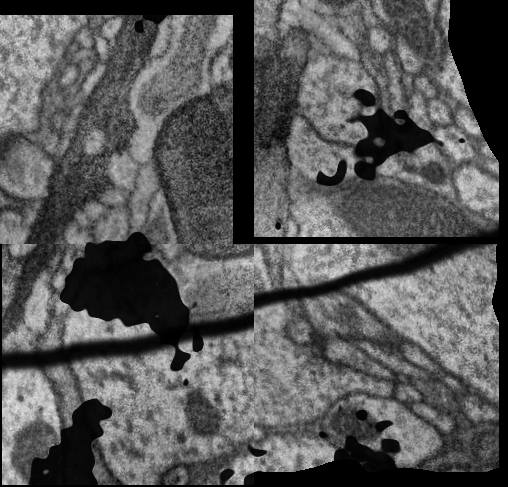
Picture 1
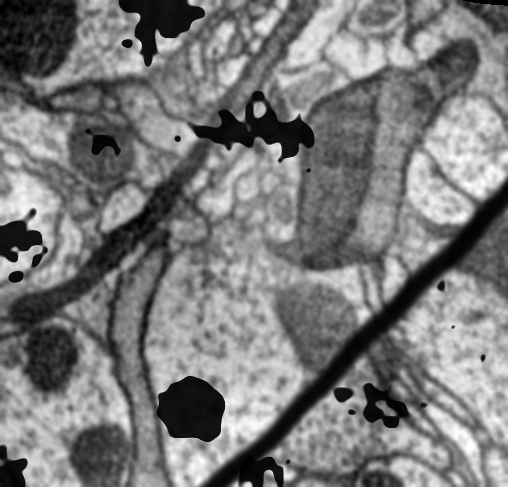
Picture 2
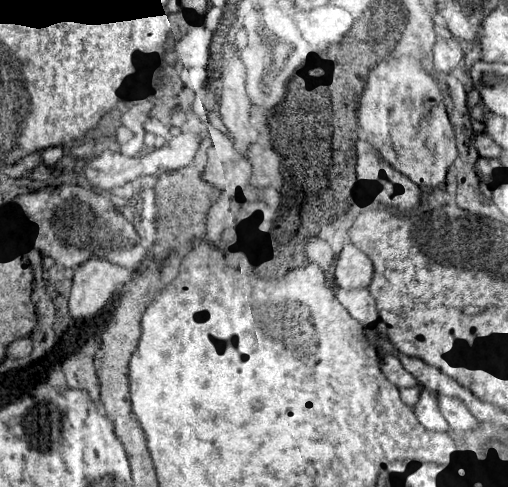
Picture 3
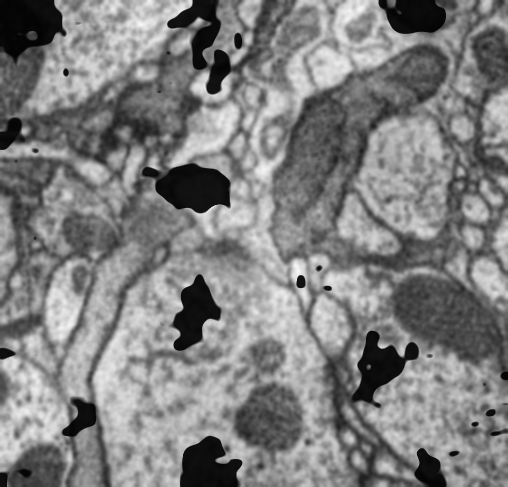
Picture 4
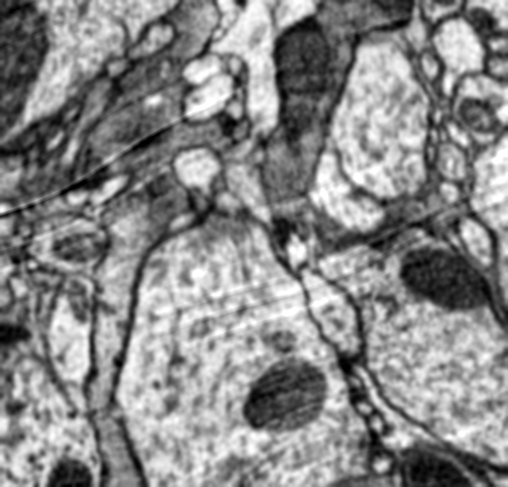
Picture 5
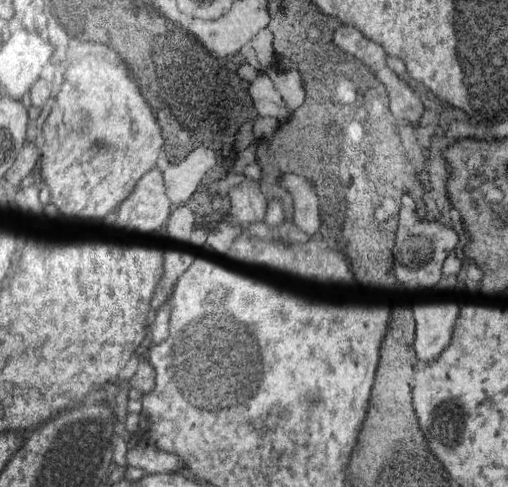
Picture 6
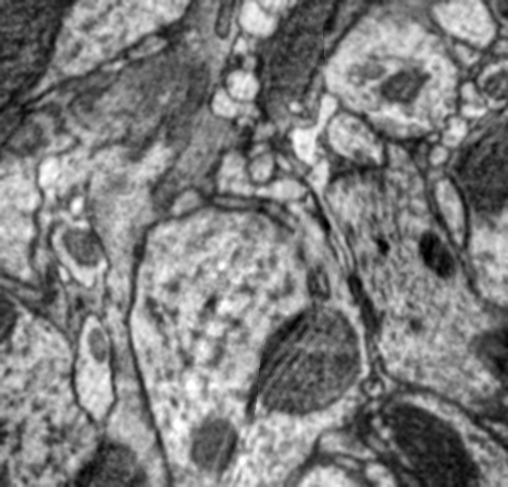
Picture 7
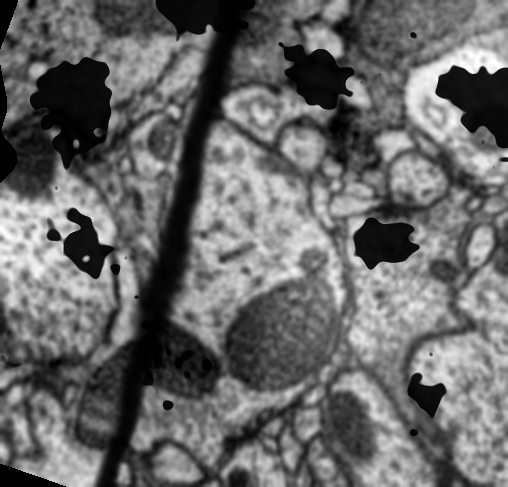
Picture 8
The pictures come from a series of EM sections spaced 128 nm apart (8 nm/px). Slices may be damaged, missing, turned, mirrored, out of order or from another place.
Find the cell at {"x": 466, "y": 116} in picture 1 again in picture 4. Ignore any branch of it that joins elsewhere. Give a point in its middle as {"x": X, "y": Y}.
{"x": 494, "y": 198}

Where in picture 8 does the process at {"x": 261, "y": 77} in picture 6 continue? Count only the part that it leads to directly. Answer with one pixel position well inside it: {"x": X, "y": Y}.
{"x": 324, "y": 43}

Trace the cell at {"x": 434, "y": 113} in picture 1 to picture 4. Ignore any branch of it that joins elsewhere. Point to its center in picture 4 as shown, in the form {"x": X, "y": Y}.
{"x": 476, "y": 212}

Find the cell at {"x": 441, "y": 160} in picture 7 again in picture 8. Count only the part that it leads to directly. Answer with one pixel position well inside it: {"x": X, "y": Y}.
{"x": 493, "y": 205}

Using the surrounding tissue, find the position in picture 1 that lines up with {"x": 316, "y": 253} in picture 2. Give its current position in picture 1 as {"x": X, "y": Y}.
{"x": 222, "y": 244}

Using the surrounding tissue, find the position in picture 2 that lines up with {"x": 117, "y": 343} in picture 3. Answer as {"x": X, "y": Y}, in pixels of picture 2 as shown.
{"x": 143, "y": 284}

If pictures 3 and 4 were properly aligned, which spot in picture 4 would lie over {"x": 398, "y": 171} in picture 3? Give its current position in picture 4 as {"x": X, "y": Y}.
{"x": 387, "y": 227}

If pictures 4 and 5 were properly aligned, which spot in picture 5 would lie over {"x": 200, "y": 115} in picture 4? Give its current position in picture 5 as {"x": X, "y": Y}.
{"x": 188, "y": 94}

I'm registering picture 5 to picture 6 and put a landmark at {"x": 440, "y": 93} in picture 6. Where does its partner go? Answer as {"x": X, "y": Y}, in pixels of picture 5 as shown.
{"x": 56, "y": 96}

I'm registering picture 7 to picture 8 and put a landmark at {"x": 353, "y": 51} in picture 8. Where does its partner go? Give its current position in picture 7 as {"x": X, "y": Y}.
{"x": 276, "y": 81}

